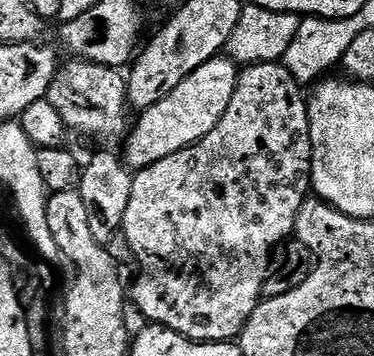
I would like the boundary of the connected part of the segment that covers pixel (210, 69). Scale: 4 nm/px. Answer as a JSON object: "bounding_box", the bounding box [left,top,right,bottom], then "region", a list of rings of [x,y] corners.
{"bounding_box":[122,59,238,172],"region":[[[211,59],[206,61],[206,65],[194,69],[194,73],[190,73],[190,77],[186,77],[186,81],[178,85],[178,89],[166,93],[166,97],[158,101],[158,105],[143,108],[139,112],[140,120],[131,124],[126,135],[128,144],[122,150],[125,164],[133,172],[141,171],[162,161],[162,157],[170,157],[170,153],[178,153],[206,137],[206,133],[210,133],[210,129],[214,129],[214,125],[222,121],[222,113],[226,113],[230,97],[234,97],[237,74],[238,67],[232,59]]]}

